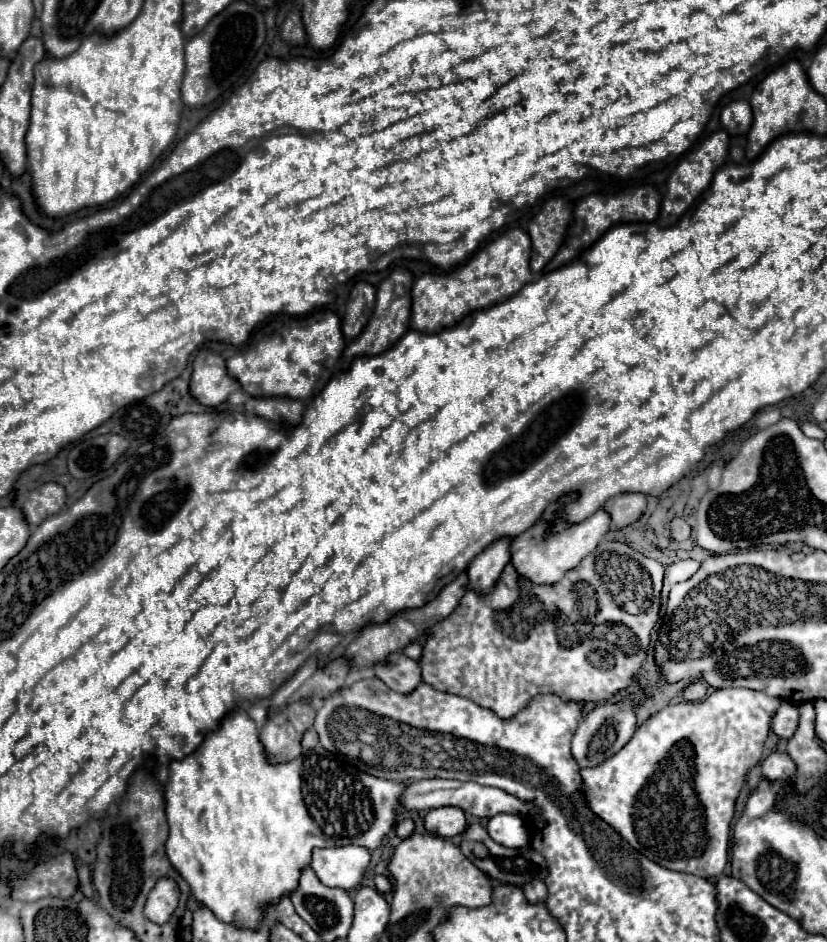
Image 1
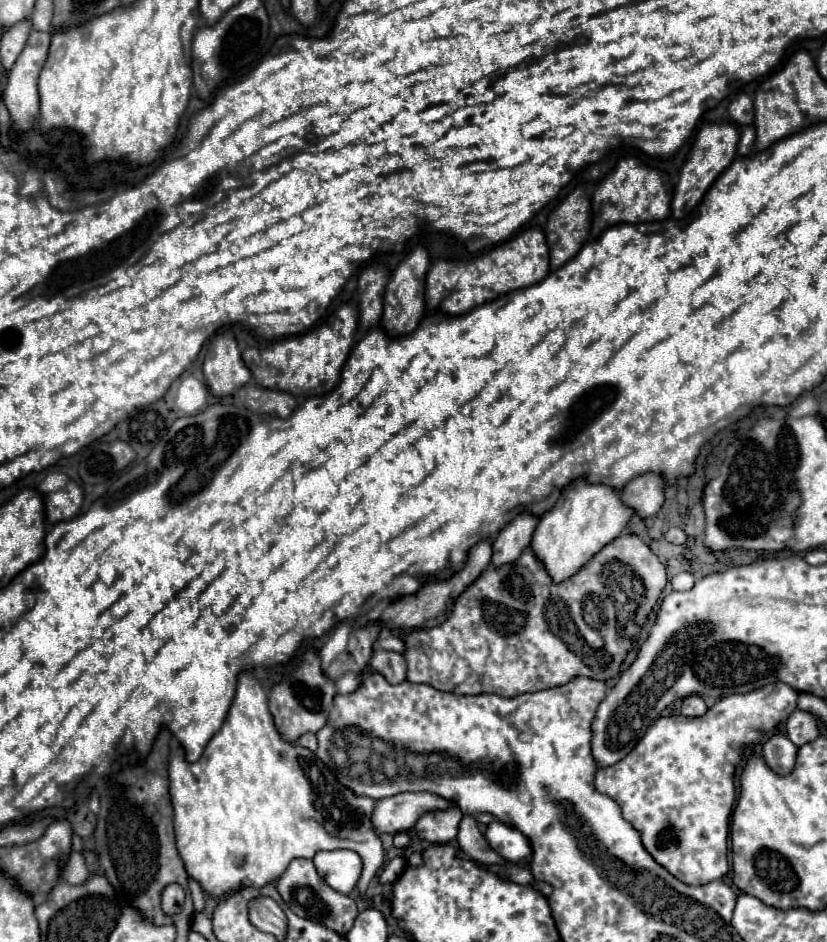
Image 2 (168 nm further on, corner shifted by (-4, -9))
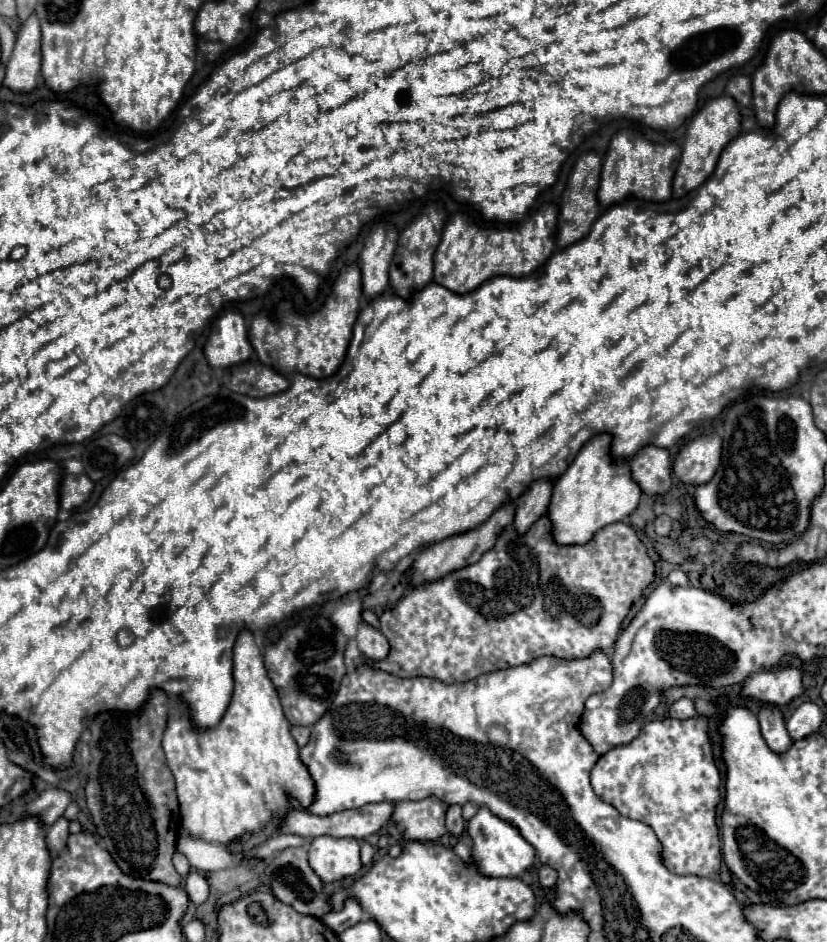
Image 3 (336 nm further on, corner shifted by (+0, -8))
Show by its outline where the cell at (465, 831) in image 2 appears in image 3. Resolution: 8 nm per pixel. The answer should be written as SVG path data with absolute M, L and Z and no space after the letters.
M451 805L447 811L447 831L459 837L465 831L465 821L461 817L461 805Z

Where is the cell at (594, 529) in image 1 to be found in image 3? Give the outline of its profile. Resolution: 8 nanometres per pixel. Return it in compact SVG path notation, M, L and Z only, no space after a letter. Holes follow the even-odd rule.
M609 435L593 437L573 459L567 471L555 481L553 497L549 503L549 521L553 525L553 539L559 545L585 545L593 539L593 533L605 525L627 519L639 505L641 489L631 481L629 465L613 465L609 455ZM609 477L609 479L595 479Z

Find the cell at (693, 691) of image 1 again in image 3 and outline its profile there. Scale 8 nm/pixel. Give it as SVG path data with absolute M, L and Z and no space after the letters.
M685 697L679 699L679 701L675 701L675 703L671 705L669 713L671 713L671 717L675 717L675 719L689 719L689 717L695 717L695 715L697 715L695 703L693 703L691 699L685 699Z

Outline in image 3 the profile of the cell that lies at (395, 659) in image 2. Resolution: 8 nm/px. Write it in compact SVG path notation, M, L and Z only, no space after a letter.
M361 621L361 625L359 625L357 647L371 661L383 661L389 655L389 641L385 639L385 635L381 631L369 627L365 621Z

